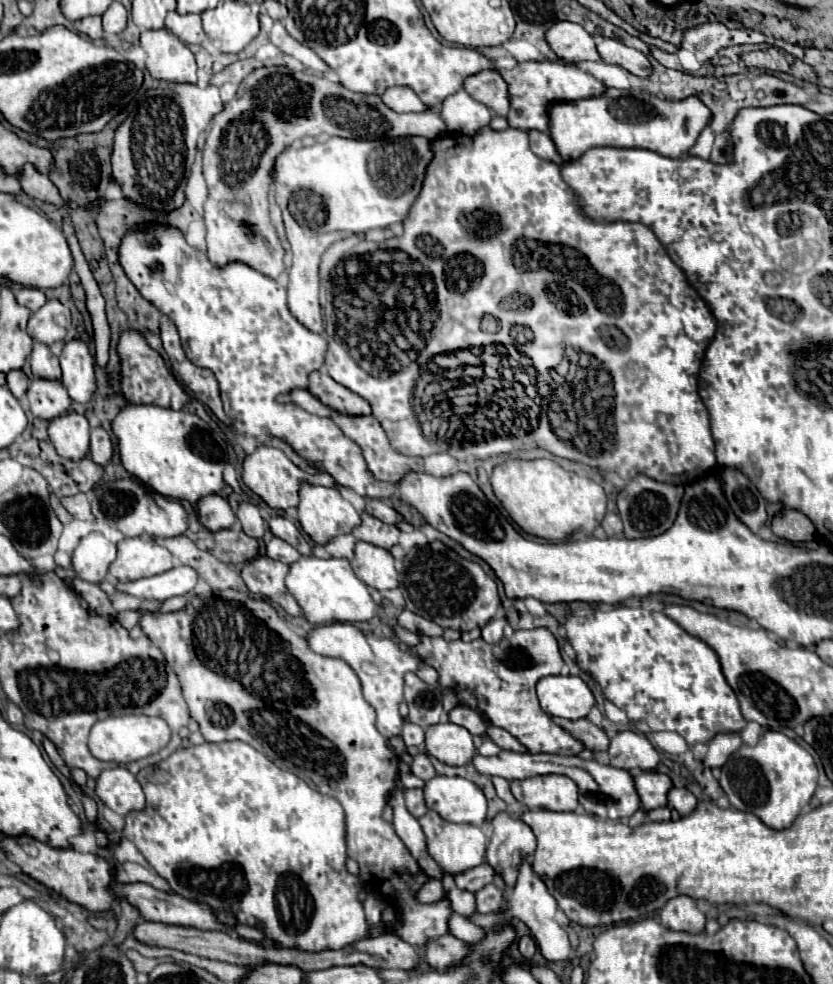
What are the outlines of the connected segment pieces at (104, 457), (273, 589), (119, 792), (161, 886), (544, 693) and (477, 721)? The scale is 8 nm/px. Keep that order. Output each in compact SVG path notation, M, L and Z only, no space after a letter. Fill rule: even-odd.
M93 428L91 430L91 446L89 446L89 456L93 462L105 466L111 456L113 456L113 446L111 446L111 438L103 428Z
M259 556L243 566L243 580L253 594L263 594L277 602L287 614L301 616L301 608L293 594L285 586L285 576L289 572L287 564L273 560L269 556Z
M111 768L97 778L97 796L117 814L145 810L145 792L135 774L127 768Z
M125 862L117 865L114 876L121 883L142 882L169 894L174 893L165 879L136 863Z
M545 676L537 682L537 696L543 712L577 720L589 714L595 698L579 676Z
M457 704L453 710L449 710L449 720L453 724L459 724L463 728L467 728L471 734L479 734L483 736L483 718L479 716L479 712L475 712L473 708L465 706L465 704Z

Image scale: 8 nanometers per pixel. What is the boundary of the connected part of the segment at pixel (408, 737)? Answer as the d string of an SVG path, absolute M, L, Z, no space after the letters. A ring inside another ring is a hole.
M413 722L403 724L403 742L405 746L423 746L425 730Z

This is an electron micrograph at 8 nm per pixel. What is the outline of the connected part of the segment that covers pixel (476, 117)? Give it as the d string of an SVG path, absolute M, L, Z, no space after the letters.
M459 90L445 98L441 106L441 118L445 120L447 130L471 136L491 120L491 110L471 98L465 90Z

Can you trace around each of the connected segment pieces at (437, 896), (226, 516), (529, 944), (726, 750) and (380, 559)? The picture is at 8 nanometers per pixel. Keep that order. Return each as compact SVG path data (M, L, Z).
M427 880L419 890L417 890L417 902L423 902L423 904L433 904L433 902L439 902L445 898L445 892L443 892L443 886L439 880Z
M217 494L205 496L199 502L199 518L201 518L201 524L209 532L219 532L219 530L231 528L235 522L235 514L233 514L229 502Z
M523 936L523 938L519 940L519 952L523 954L525 960L531 960L533 954L537 952L537 944L535 944L535 940L533 940L531 936Z
M719 734L709 742L709 752L705 756L705 764L709 768L721 768L727 758L741 746L739 734Z
M367 542L355 544L355 558L353 558L353 570L357 576L371 588L377 588L379 592L397 588L397 572L395 572L395 560L385 548L377 548Z

